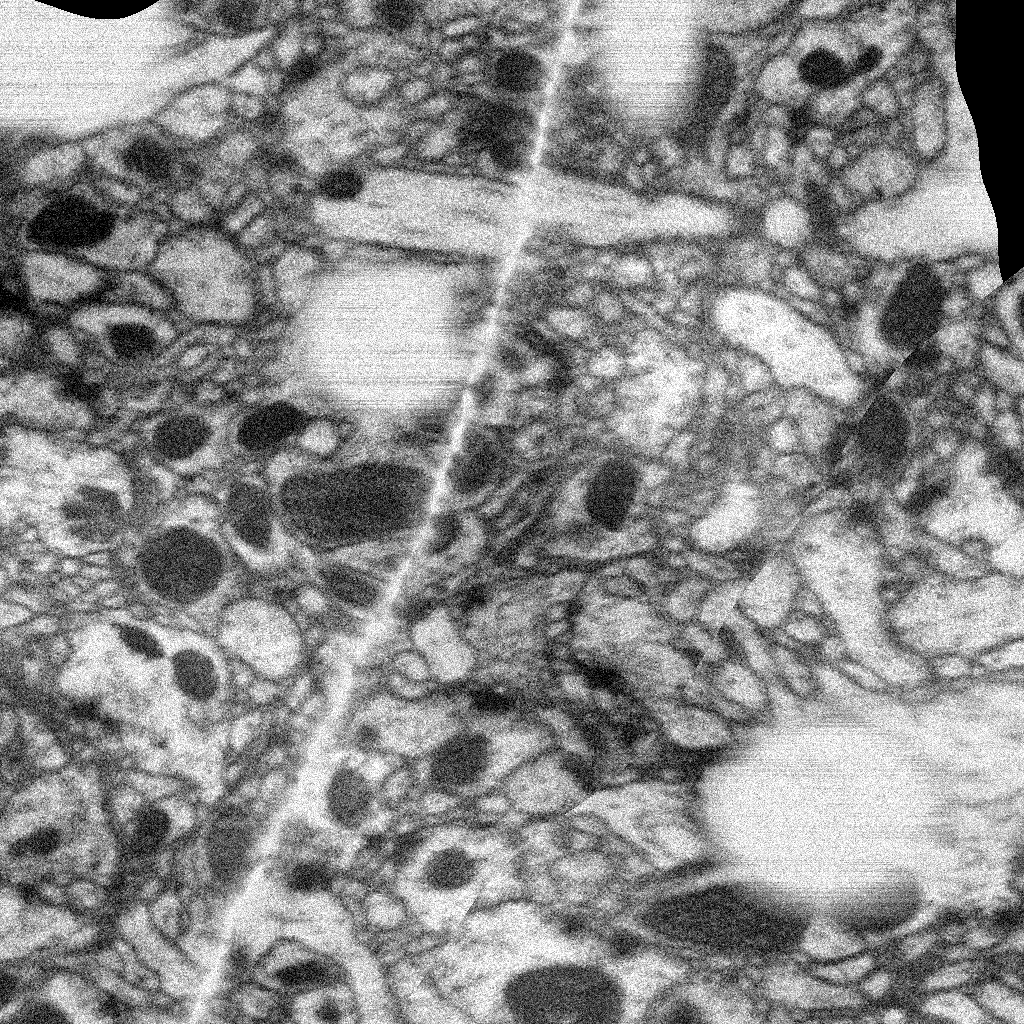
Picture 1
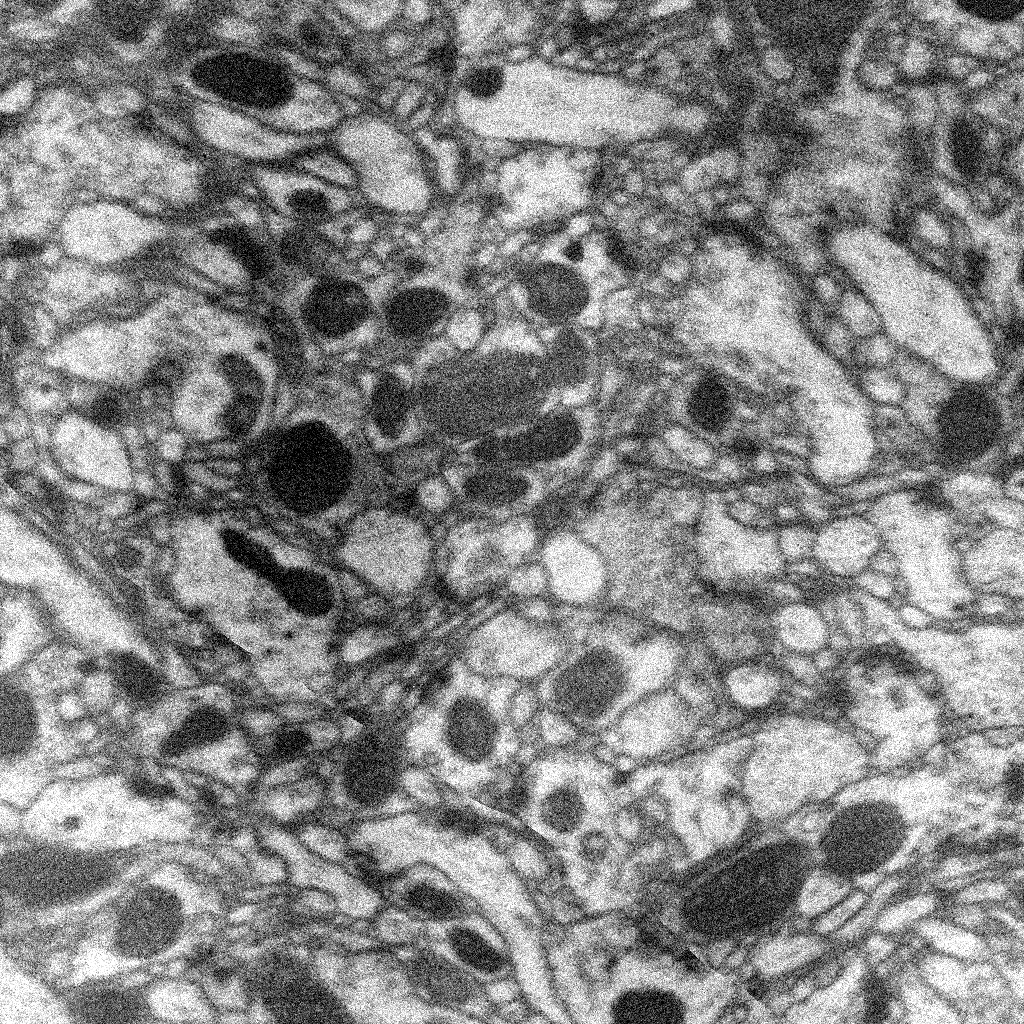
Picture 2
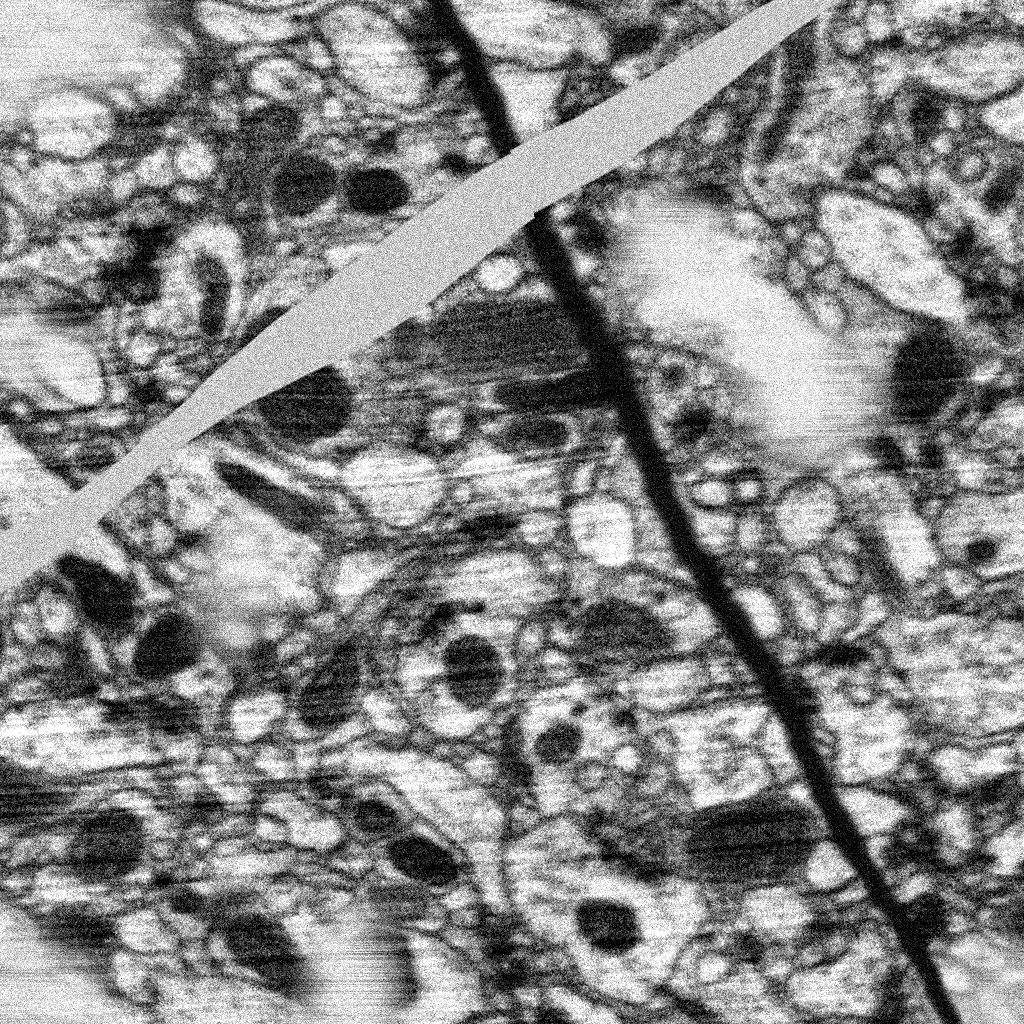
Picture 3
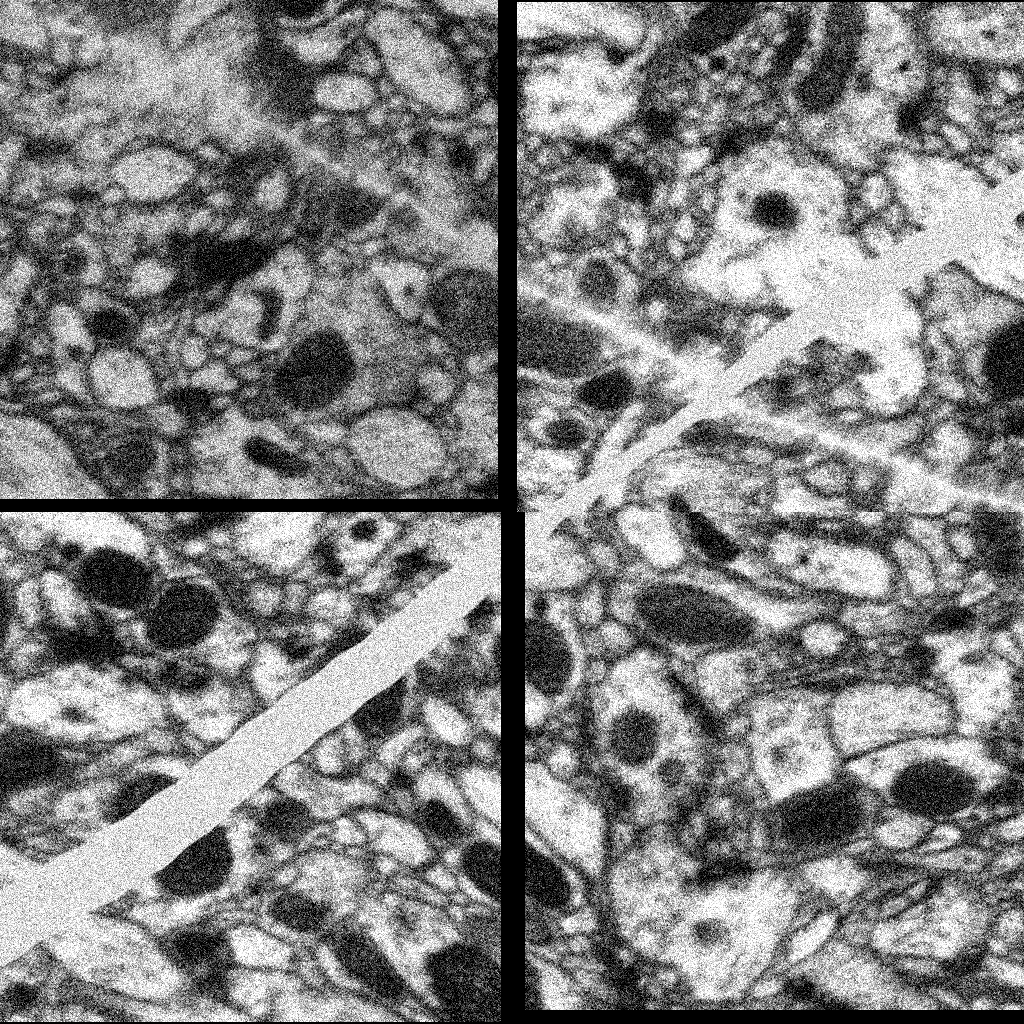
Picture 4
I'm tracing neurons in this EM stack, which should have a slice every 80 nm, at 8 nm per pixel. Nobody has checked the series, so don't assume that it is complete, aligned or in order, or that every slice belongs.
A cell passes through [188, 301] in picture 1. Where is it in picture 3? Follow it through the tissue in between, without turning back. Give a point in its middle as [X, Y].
[374, 56]

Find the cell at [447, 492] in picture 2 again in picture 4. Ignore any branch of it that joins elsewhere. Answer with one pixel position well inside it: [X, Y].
[436, 385]

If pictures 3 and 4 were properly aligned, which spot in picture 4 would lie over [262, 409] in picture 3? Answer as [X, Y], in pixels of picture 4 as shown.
[279, 380]

